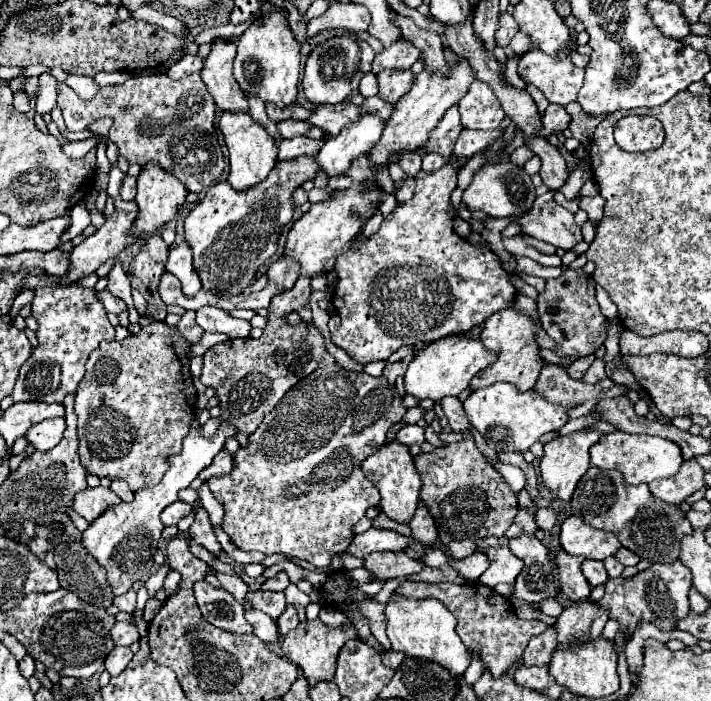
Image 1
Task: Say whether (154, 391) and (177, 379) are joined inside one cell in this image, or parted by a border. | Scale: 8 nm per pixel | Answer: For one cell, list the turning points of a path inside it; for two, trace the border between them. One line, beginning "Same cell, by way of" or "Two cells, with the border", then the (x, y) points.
Same cell, by way of (168, 389)

